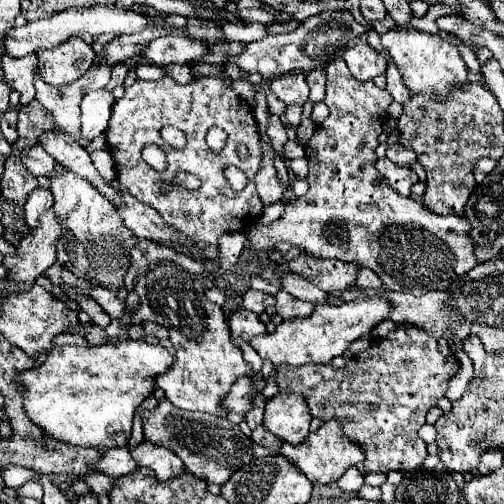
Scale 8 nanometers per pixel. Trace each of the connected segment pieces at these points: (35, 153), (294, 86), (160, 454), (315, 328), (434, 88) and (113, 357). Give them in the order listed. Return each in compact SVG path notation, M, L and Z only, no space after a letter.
M41 144L33 146L25 156L23 156L23 162L27 166L27 170L33 174L33 176L55 176L55 172L59 172L59 164L43 150Z
M291 72L271 82L271 92L285 104L303 104L309 98L309 88L303 72Z
M141 442L137 448L131 450L131 456L139 466L151 468L159 482L173 480L175 476L181 476L181 472L185 470L183 462L171 450L161 448L157 444Z
M385 296L357 298L341 306L315 306L315 312L309 318L283 320L273 334L255 336L255 340L251 340L249 344L263 360L271 360L275 370L283 364L289 366L303 366L307 362L325 364L331 362L335 356L343 354L353 340L369 334L381 320L385 320L389 310L391 306Z
M399 28L381 34L381 44L389 50L393 62L397 64L405 86L413 94L423 94L435 100L445 100L455 84L467 82L467 66L457 50L457 46L445 42L437 34L427 34L417 28Z
M135 340L105 346L55 344L41 366L17 378L23 386L23 410L33 424L59 442L99 450L125 446L137 406L153 392L155 376L169 370L173 360L165 348Z

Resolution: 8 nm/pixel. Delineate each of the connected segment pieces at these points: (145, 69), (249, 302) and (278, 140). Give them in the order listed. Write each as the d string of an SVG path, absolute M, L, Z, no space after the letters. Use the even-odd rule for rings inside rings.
M143 64L143 66L137 66L137 78L141 80L157 80L159 76L163 76L165 72L159 68L159 66L153 66L153 64Z
M247 290L243 296L243 308L261 314L265 312L269 306L275 306L275 298L267 292L255 292L255 290Z
M272 114L269 116L267 134L270 136L273 148L277 152L283 152L283 146L287 143L288 136L278 116Z

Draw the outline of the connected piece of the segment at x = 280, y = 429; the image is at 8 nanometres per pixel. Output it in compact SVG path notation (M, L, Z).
M277 394L267 400L263 426L283 442L299 444L309 434L311 414L305 402L295 402L297 394Z

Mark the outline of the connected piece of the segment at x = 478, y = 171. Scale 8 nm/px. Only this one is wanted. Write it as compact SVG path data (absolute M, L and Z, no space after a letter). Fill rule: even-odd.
M483 158L483 160L479 160L479 164L473 168L473 174L475 174L475 180L477 182L483 182L483 178L485 176L489 176L491 174L491 170L497 166L497 162L495 160L491 160L491 158Z

